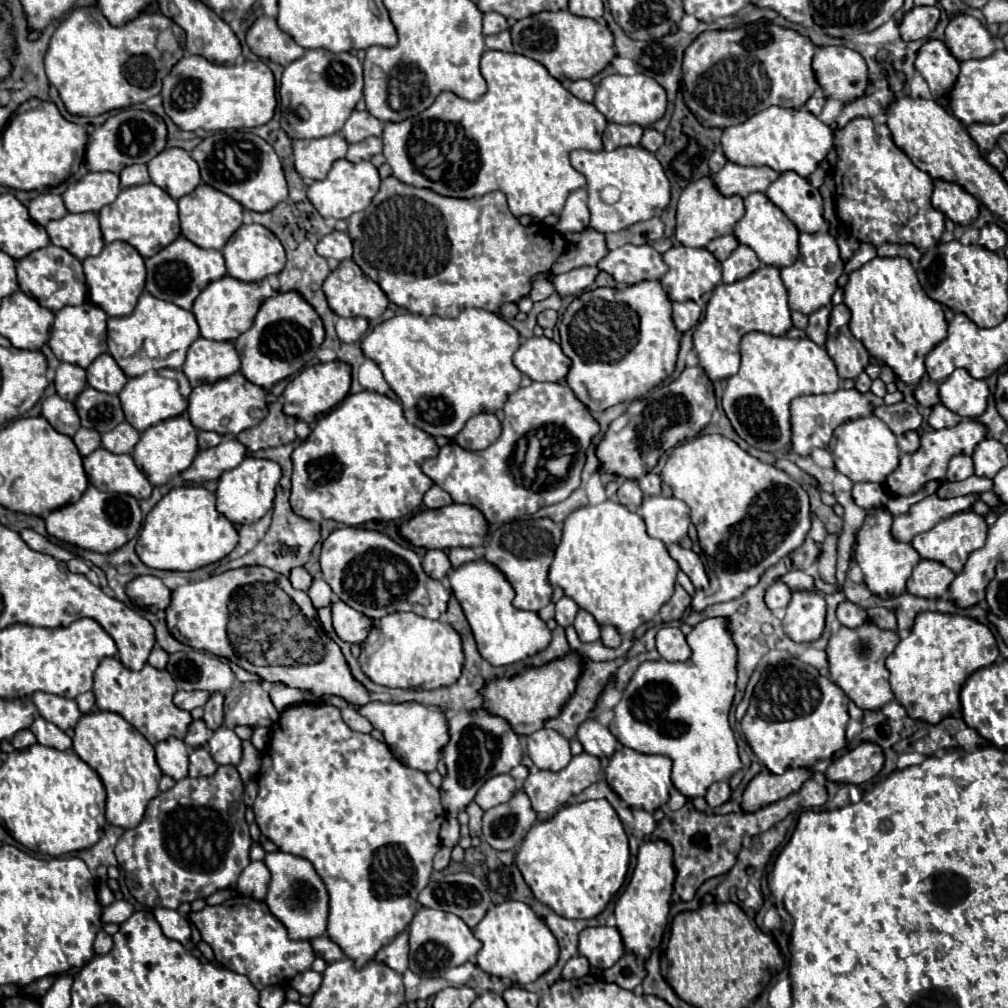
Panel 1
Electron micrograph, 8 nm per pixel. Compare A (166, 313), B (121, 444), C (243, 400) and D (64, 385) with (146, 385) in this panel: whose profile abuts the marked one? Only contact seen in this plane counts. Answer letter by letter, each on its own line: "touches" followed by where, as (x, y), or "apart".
A: touches (153, 370)
B: touches (132, 426)
C: touches (187, 401)
D: apart

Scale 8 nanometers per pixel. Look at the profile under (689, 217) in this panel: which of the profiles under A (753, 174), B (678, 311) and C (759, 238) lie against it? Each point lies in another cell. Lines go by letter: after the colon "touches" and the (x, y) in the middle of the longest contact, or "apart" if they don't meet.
A: touches (722, 193)
B: apart
C: touches (742, 217)

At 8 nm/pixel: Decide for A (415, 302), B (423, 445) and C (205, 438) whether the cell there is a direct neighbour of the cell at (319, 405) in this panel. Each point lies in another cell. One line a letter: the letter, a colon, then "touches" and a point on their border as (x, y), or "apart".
A: apart
B: touches (330, 409)
C: apart

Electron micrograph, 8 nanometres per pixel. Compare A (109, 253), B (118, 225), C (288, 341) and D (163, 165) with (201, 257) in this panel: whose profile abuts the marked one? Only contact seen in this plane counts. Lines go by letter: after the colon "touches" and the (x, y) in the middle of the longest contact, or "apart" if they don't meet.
A: touches (146, 274)
B: touches (163, 247)
C: apart
D: apart

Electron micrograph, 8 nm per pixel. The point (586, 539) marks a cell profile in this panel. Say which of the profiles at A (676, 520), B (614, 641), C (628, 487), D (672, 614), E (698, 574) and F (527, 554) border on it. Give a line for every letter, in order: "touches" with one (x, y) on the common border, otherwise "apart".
A: touches (647, 530)
B: touches (613, 627)
C: touches (625, 506)
D: touches (668, 599)
E: touches (672, 557)
F: touches (553, 557)

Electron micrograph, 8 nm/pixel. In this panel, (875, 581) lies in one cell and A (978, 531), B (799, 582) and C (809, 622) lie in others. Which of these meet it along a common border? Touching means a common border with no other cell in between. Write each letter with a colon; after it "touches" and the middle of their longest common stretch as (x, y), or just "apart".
A: touches (915, 550)
B: apart
C: apart

